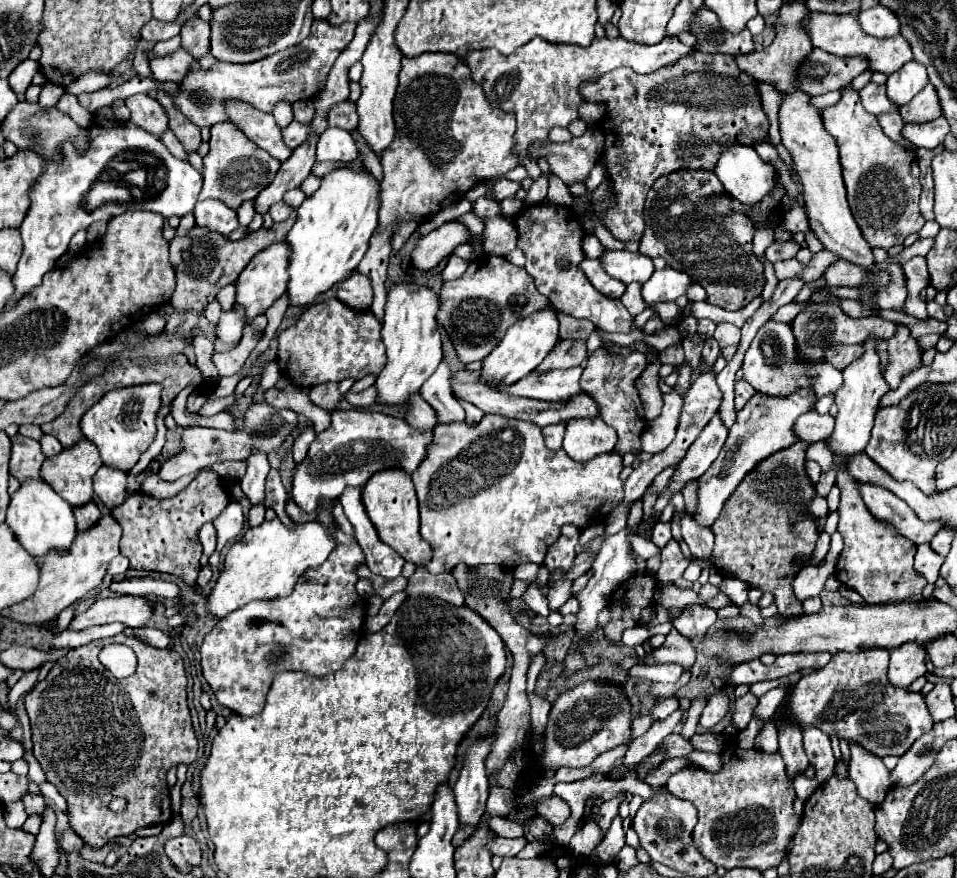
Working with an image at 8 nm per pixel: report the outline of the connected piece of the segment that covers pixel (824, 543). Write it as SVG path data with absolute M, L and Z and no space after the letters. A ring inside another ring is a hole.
M821 532L819 540L817 540L817 548L815 548L815 552L813 552L807 559L803 559L799 556L796 558L796 561L803 560L804 566L817 566L817 564L819 564L819 562L823 562L823 560L825 560L825 556L827 556L829 540L831 540L831 536L829 536L827 532Z

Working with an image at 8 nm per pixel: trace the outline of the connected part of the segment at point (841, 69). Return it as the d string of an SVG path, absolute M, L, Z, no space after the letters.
M813 48L811 60L807 58L799 70L799 86L811 96L831 90L847 88L855 76L869 70L869 62L861 56L833 56L825 50Z

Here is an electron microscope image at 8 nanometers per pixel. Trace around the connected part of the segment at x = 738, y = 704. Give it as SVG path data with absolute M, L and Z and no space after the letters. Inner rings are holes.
M747 692L743 698L737 698L737 700L735 700L733 724L735 724L739 730L745 728L745 724L749 722L749 718L751 718L755 706L757 706L757 698L755 698L751 692Z

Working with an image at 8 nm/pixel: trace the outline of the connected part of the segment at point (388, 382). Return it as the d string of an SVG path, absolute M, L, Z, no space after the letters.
M407 278L407 282L403 284L395 284L389 290L387 306L385 306L385 320L383 320L383 330L381 330L383 342L387 346L387 364L375 382L377 404L385 404L385 406L405 404L413 394L421 390L421 384L425 384L425 380L437 370L437 364L443 360L441 336L439 336L437 320L435 320L437 310L439 310L439 296L431 288L417 288L417 284L411 282L411 278Z

